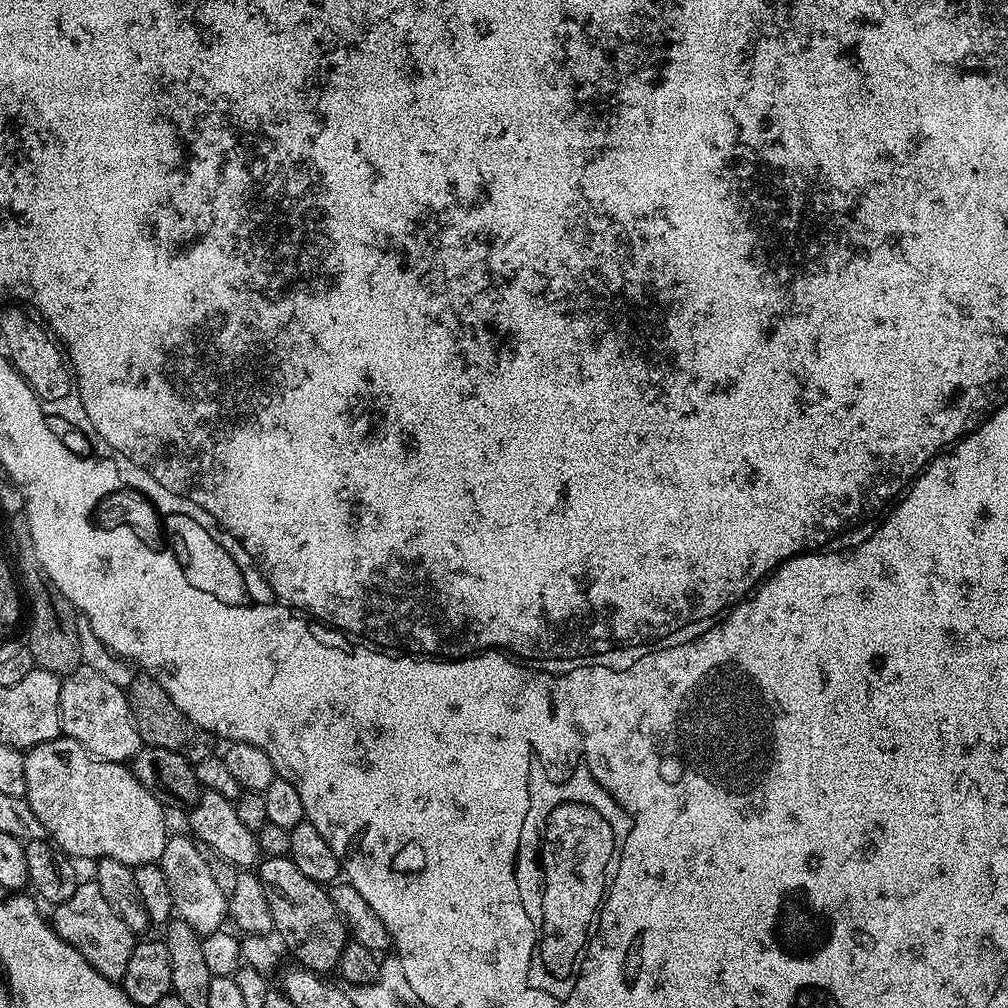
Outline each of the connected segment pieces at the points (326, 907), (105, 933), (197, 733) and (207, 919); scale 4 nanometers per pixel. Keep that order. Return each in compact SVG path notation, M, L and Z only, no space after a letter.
M269 856L261 859L258 875L262 890L266 890L266 902L270 902L270 914L275 935L284 941L289 953L296 955L295 963L317 974L328 974L340 962L344 945L350 940L348 926L338 914L329 889L316 884L288 856Z
M95 880L77 883L73 897L53 907L50 922L64 941L69 942L108 981L121 983L133 948L136 934L118 918L102 895Z
M138 674L126 691L132 717L138 726L138 734L147 747L174 750L174 754L182 754L182 758L186 758L194 766L202 762L202 758L213 755L214 737L212 733L190 722L190 718L186 718L186 714L182 714L182 710L178 710L178 706L170 702L170 694L166 694L166 690L158 686L153 676Z
M188 834L169 835L166 850L162 850L162 858L158 863L162 874L166 874L166 883L170 885L175 915L185 920L201 937L221 931L228 920L228 898L226 893L218 890L218 882L214 882L214 874L210 874L208 858L201 845Z

